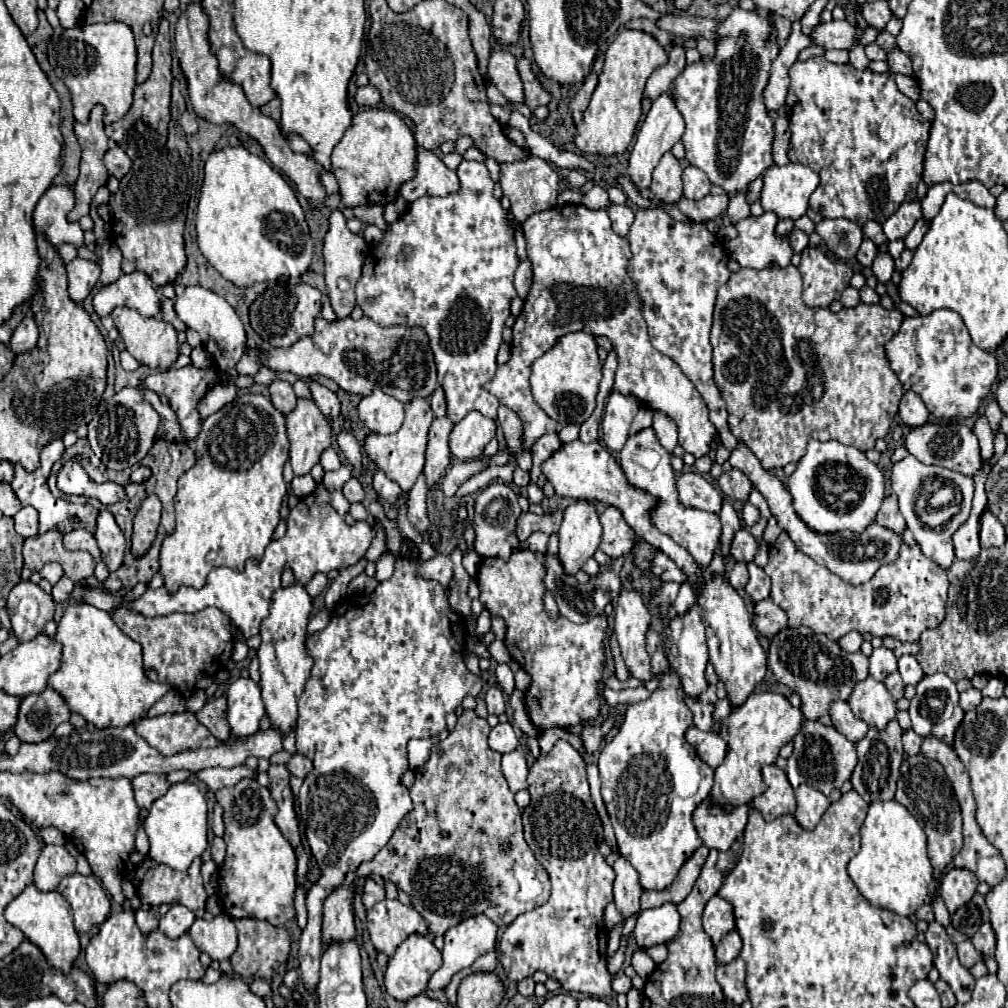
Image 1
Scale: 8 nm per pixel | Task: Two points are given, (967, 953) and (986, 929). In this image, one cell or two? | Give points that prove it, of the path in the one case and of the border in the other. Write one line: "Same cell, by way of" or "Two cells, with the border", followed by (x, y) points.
Two cells, with the border (969, 939), (972, 941), (972, 944), (974, 944), (974, 946), (976, 947), (976, 950), (980, 952), (980, 954), (983, 956), (983, 959)

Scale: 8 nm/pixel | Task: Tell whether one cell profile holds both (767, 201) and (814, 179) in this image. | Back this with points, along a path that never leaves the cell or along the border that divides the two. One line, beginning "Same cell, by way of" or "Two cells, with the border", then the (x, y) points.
Same cell, by way of (788, 202)

